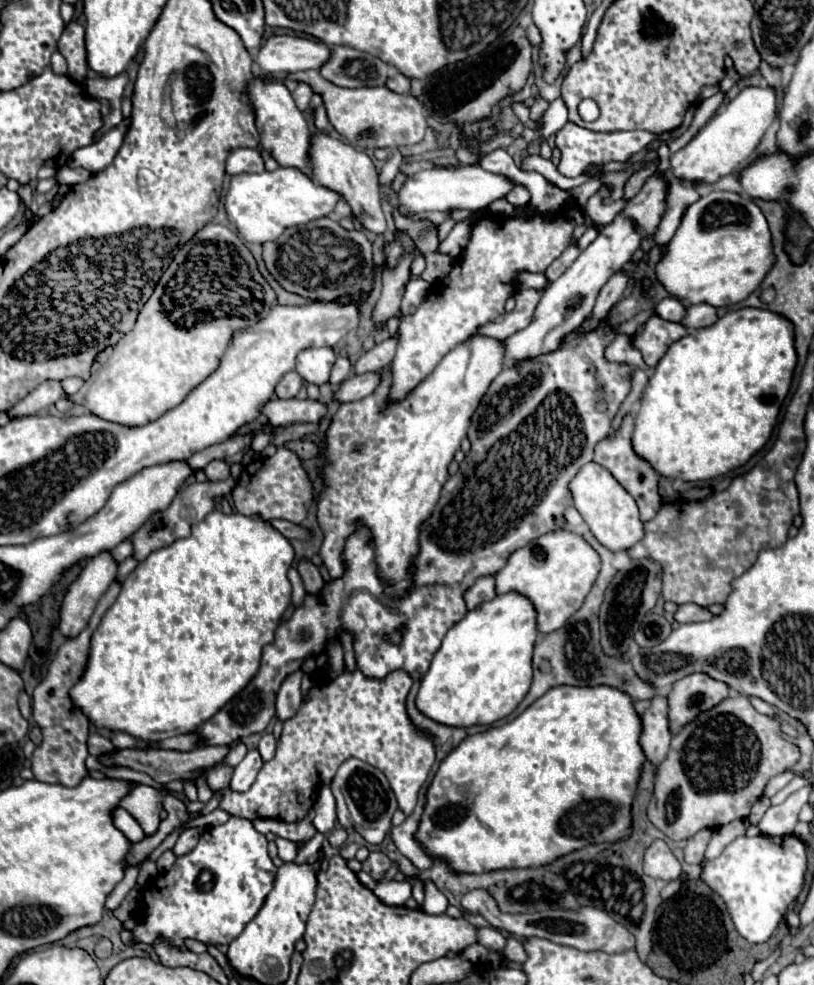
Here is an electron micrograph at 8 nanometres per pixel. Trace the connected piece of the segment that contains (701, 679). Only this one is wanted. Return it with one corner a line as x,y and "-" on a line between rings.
695,672
677,680
669,692
669,722
673,732
679,732
699,712
705,712
725,700
729,686
711,678
709,674

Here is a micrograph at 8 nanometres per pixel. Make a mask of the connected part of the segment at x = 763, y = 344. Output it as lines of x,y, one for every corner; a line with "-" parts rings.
739,308
739,310
731,310
727,312
723,318
719,318
715,324
707,326
707,328
699,328
699,330
689,330
681,340
673,342
669,346
669,350
665,352
665,356
659,360
659,364
655,366
653,376
649,378
649,384
643,392
641,398
641,408
635,416
635,432
633,432
633,450
639,456
645,456
645,460
649,460
649,464
653,464
653,468
657,468
657,472
661,476
669,476
669,478
677,478
677,480
685,480
685,482
697,482
697,480
711,480
717,476
723,476
739,466
743,466
755,452
759,452
765,442
769,440
775,424
777,424
777,416
781,410
781,404
789,392
791,380
793,380
793,370
797,364
797,352
795,352
795,334
793,334
793,324
791,320
787,320
781,314
775,314
771,310
761,310
761,308

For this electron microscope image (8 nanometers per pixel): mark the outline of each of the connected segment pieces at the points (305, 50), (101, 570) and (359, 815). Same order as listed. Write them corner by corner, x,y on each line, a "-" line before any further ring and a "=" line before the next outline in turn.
273,36
259,50
255,64
269,74
319,70
331,58
331,48
297,36
=
101,552
93,560
87,560
79,578
69,586
61,602
59,632
67,638
75,638
87,626
99,598
105,594
109,584
115,580
117,564
109,552
=
351,758
339,766
335,778
331,780
331,792
337,800
337,818
343,828
357,830
369,844
381,844
385,840
385,834
391,830
397,800
383,772
363,760

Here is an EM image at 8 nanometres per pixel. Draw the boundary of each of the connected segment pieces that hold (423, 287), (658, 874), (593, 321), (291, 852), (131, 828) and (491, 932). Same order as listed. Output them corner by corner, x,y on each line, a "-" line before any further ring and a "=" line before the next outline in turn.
411,278
401,302
401,314
413,314
419,308
419,304
427,298
429,286
431,284
425,282
423,278
=
655,840
643,858
643,868
645,874
653,878
661,878
665,882
679,878
681,874
681,862
673,856
671,848
663,840
=
615,272
609,282
601,288
599,296
597,296
597,302
595,302
595,308
593,312
583,320
583,324
579,326
579,332
581,334
587,334
587,332
593,332
601,326
601,322
607,320
609,316
609,310
619,302
623,290
627,288
627,276
623,272
=
277,838
277,850
279,850
279,858
285,860
285,862
291,862
295,860
297,852
299,852
299,846
297,842
291,842
291,840
283,840
283,838
=
117,806
117,808
111,810
111,820
113,820
113,826
119,828
133,844
141,842
145,838
145,832
141,830
139,822
127,810
123,810
121,806
=
477,928
477,942
483,944
487,950
493,950
505,944
505,936
495,928

